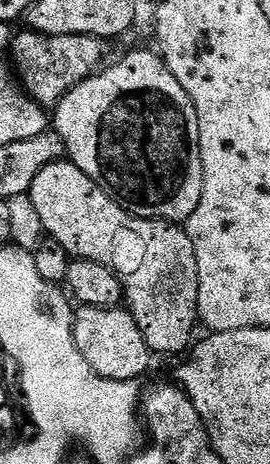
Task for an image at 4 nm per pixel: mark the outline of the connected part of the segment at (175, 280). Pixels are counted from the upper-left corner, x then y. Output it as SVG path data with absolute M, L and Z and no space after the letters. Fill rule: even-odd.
M70 161L45 165L45 169L37 173L37 181L33 181L29 194L41 217L44 232L50 238L56 239L72 257L97 261L118 277L126 306L151 352L156 356L182 356L192 346L191 334L199 323L199 274L193 241L182 226L166 223L164 219L143 219L140 215L132 215L122 202L108 195Z

